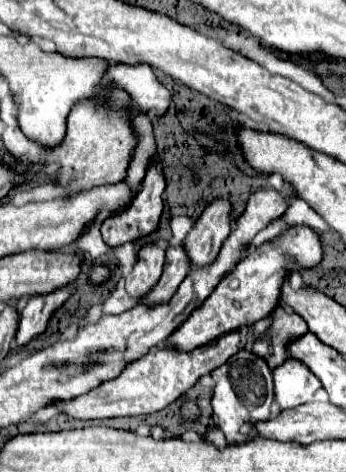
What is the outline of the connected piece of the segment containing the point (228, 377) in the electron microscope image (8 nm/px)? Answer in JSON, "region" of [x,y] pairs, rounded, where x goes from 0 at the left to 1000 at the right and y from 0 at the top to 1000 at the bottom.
{"region":[[[708,735],[656,761],[645,778],[610,786],[610,803],[621,807],[610,858],[616,875],[627,879],[627,905],[650,917],[656,939],[702,939],[731,930],[743,922],[731,900],[777,888],[777,858],[789,850],[789,799],[772,765]]]}

